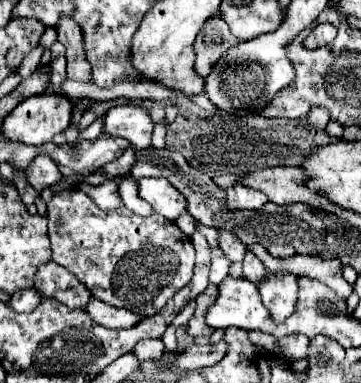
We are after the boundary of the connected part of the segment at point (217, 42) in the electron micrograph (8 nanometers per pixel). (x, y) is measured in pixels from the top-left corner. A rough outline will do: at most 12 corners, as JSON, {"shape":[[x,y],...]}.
{"shape":[[209,18],[197,34],[195,72],[207,76],[239,40],[223,18]]}

